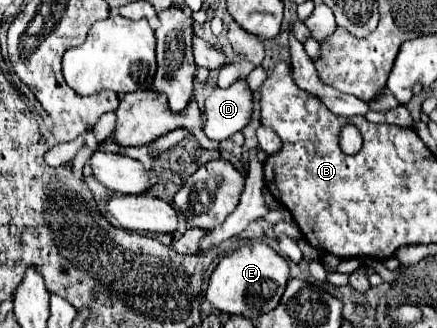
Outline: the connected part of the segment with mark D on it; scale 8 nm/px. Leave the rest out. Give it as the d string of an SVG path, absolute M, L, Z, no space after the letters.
M235 81L227 89L215 87L215 91L205 101L205 115L207 115L205 135L209 139L223 141L223 139L229 139L233 133L243 131L249 125L251 115L253 115L253 91L251 91L249 83L247 81Z

